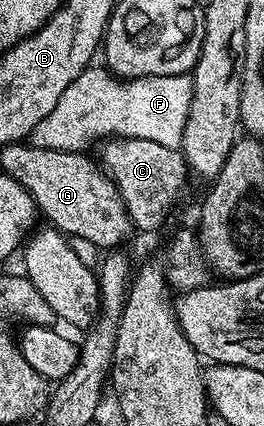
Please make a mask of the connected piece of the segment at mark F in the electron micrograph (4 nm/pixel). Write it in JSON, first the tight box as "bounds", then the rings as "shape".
{"bounds":[30,63,192,153],"shape":[[[93,63],[62,91],[54,111],[34,127],[30,144],[50,151],[83,153],[91,141],[114,137],[150,139],[180,149],[192,103],[192,78],[187,73],[121,79]]]}

